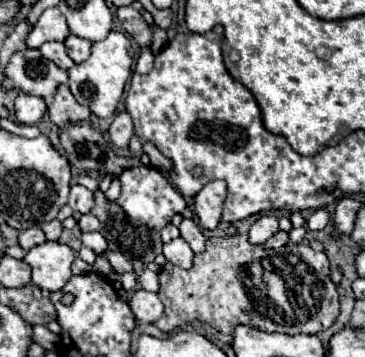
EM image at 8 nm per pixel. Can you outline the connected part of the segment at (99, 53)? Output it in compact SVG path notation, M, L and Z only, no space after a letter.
M109 32L109 36L101 42L95 42L91 46L91 56L75 64L69 70L69 90L75 96L79 104L85 104L91 108L93 114L99 118L109 118L115 114L115 108L123 96L125 82L131 78L131 64L133 64L133 48L129 38L123 32Z

